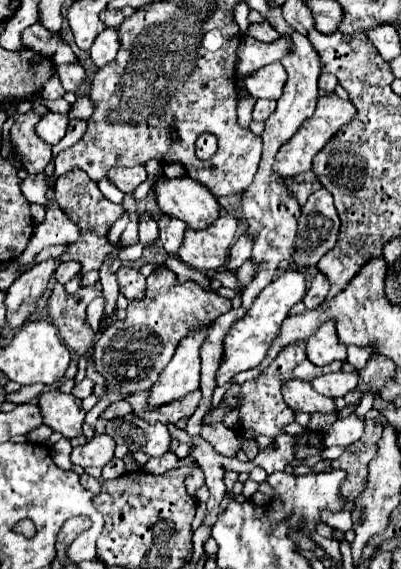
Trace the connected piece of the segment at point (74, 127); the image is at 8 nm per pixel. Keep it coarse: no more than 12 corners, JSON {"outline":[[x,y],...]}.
{"outline":[[70,121],[68,130],[52,146],[56,157],[76,144],[87,130],[87,121]]}

